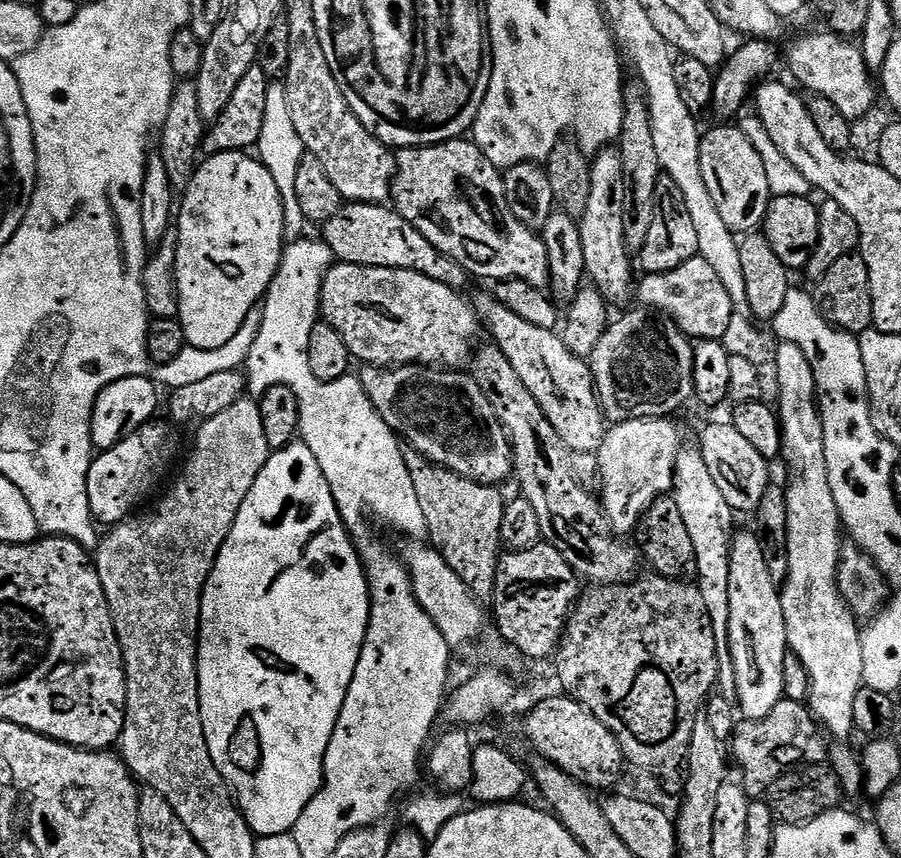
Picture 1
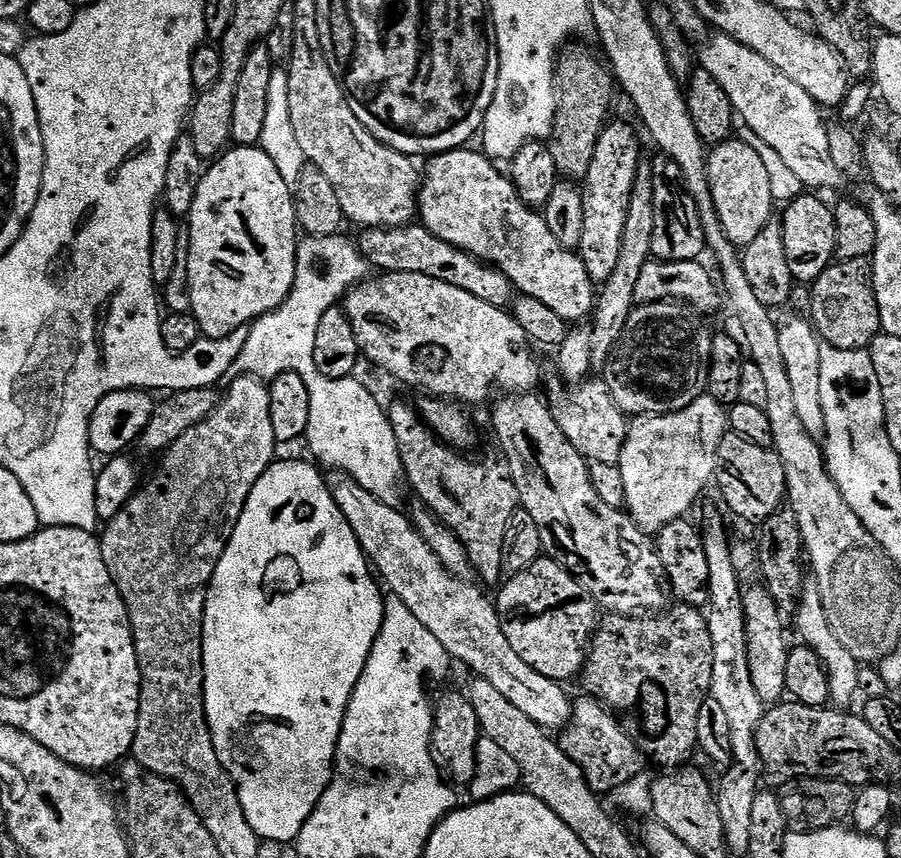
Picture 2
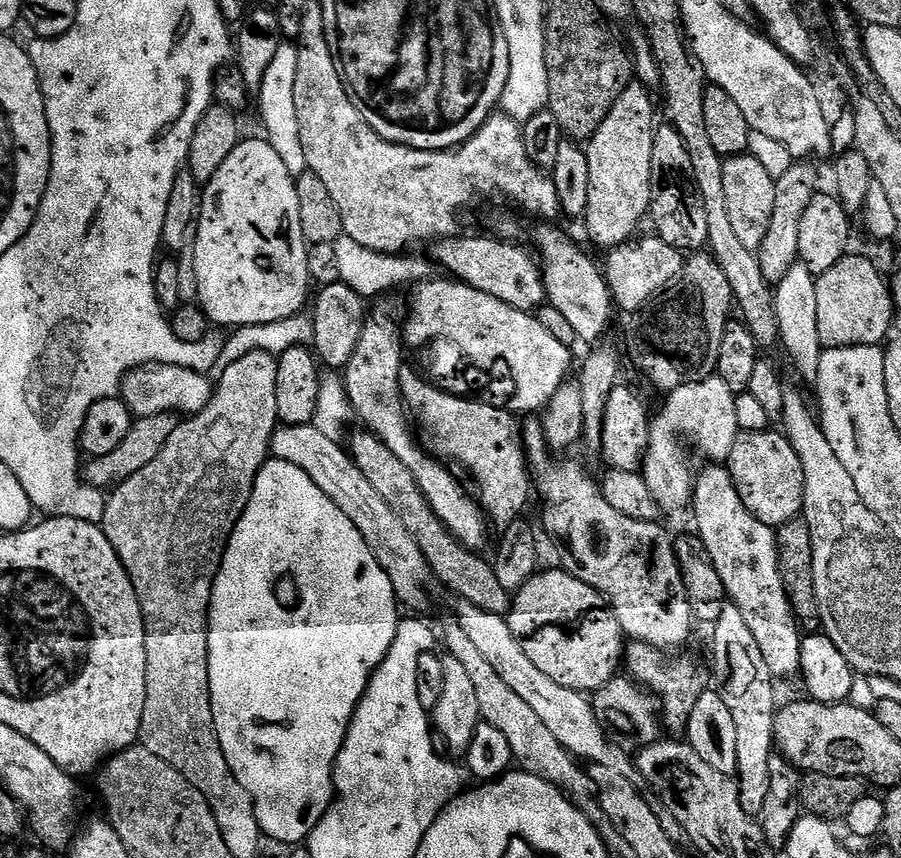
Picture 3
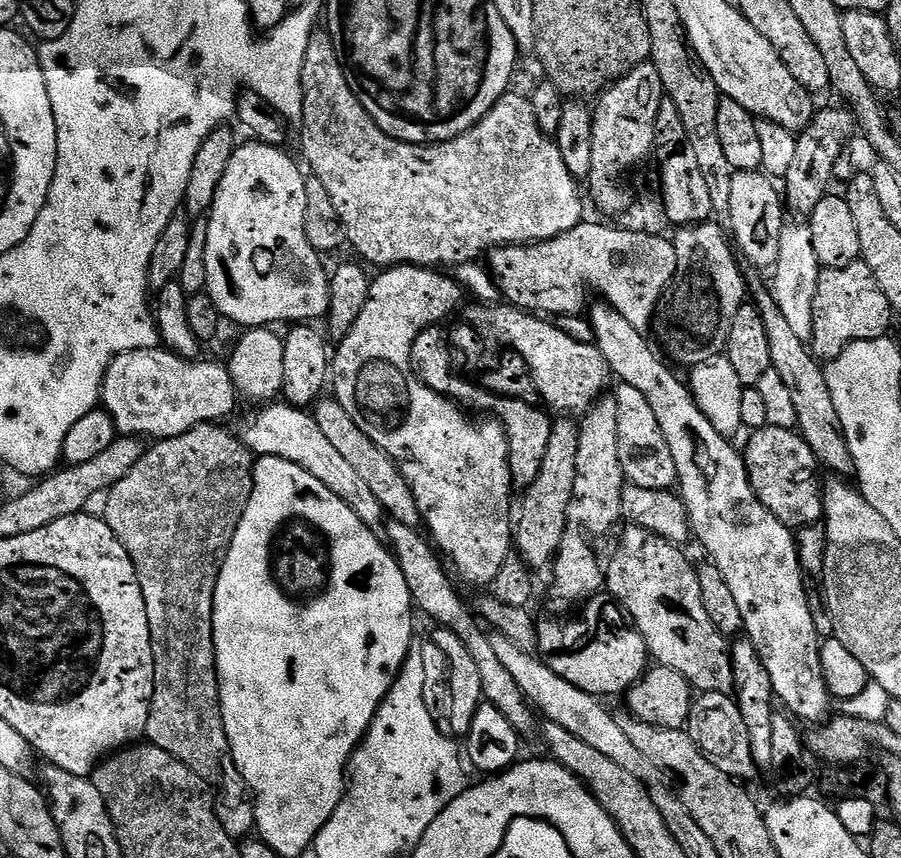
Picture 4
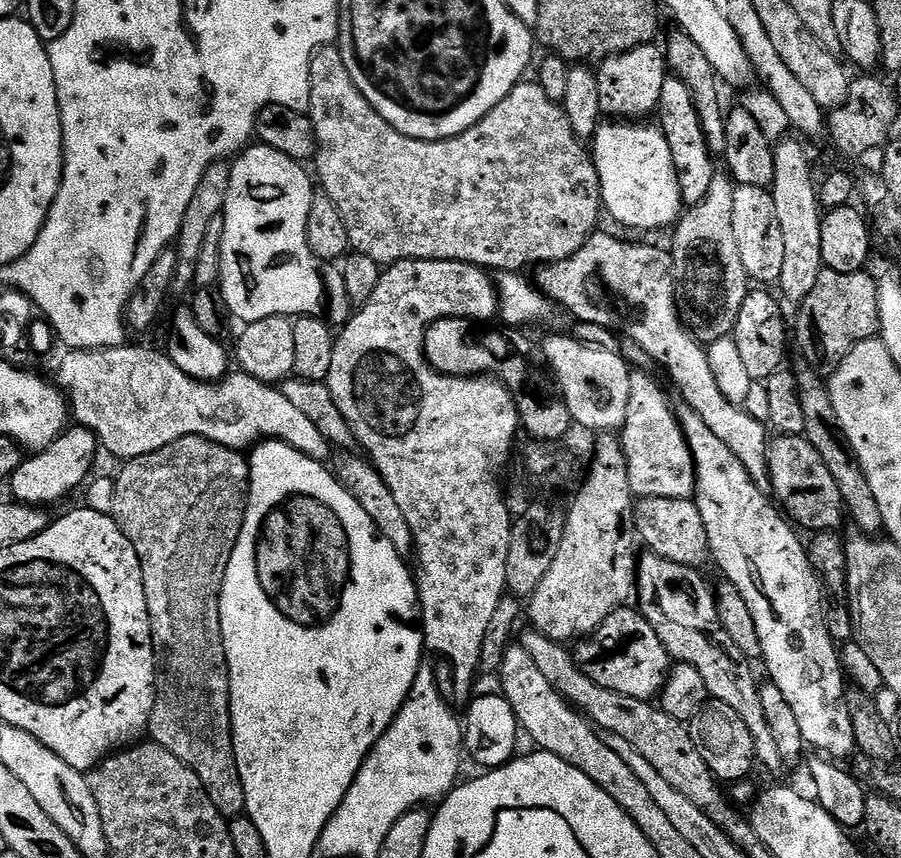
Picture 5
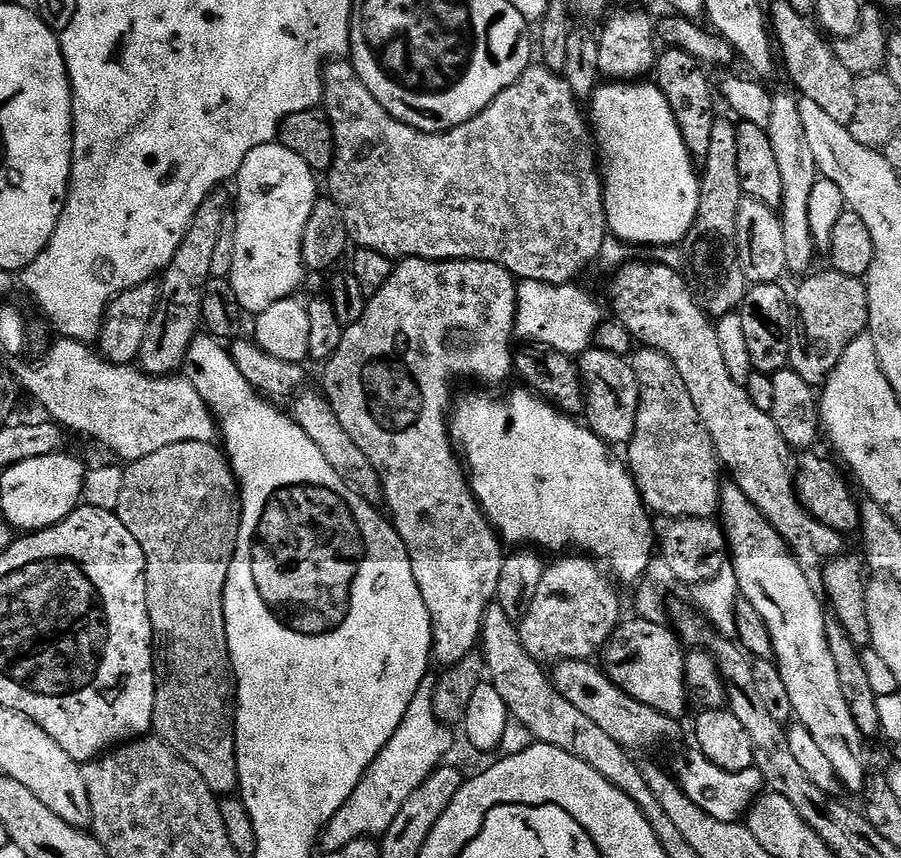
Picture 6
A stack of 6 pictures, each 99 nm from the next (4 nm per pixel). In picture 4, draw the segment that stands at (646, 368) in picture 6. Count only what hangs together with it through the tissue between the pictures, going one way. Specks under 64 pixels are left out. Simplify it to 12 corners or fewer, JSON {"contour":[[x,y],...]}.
{"contour":[[618,390],[618,458],[625,481],[677,483],[670,446],[650,402]]}

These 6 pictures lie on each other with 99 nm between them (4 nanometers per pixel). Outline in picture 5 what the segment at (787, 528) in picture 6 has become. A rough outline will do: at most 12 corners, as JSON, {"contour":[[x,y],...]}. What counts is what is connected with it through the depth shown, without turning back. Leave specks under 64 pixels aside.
{"contour":[[600,230],[534,283],[661,364],[769,487],[769,429],[718,390],[670,256]]}

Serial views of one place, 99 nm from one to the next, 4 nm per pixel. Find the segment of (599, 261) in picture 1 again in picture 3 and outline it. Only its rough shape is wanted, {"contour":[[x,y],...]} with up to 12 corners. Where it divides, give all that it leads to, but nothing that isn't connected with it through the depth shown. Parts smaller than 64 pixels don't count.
{"contour":[[629,84],[586,144],[582,223],[603,250],[652,207],[658,119]]}

